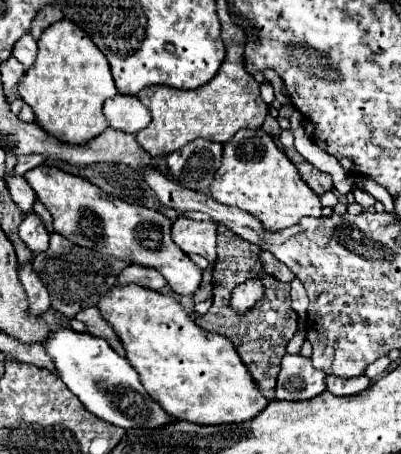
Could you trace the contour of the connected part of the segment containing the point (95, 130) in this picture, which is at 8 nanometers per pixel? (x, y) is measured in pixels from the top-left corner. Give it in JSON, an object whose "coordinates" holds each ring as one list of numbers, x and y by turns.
{"coordinates":[[68,19,54,23,40,35,36,61,18,83,18,93,34,109,36,121,44,131,74,145,88,143,108,129,102,105,108,97,118,95,104,53]]}

